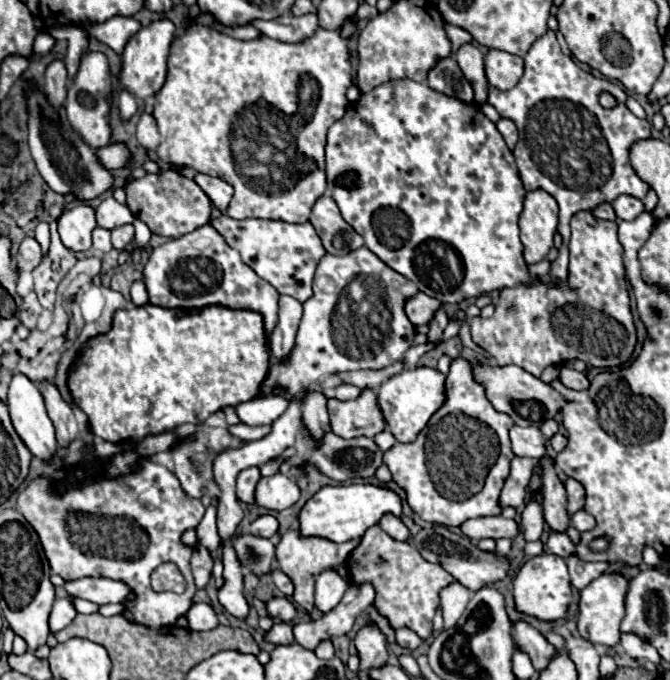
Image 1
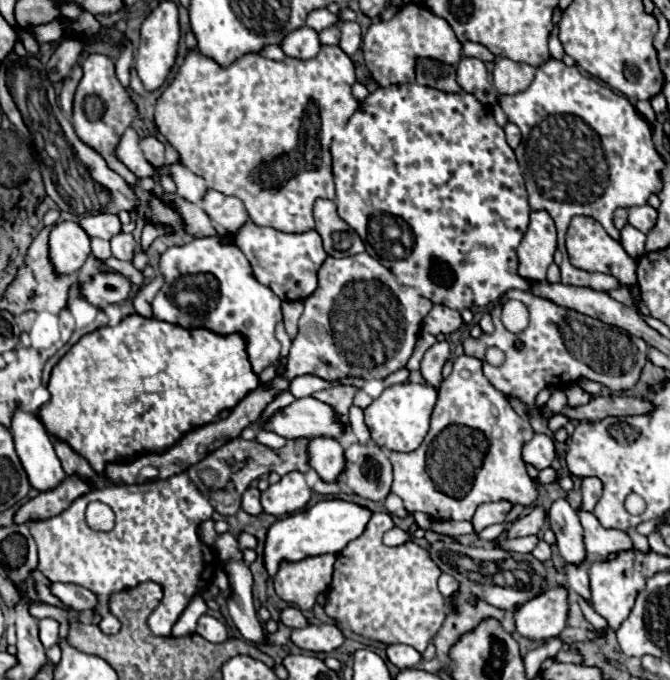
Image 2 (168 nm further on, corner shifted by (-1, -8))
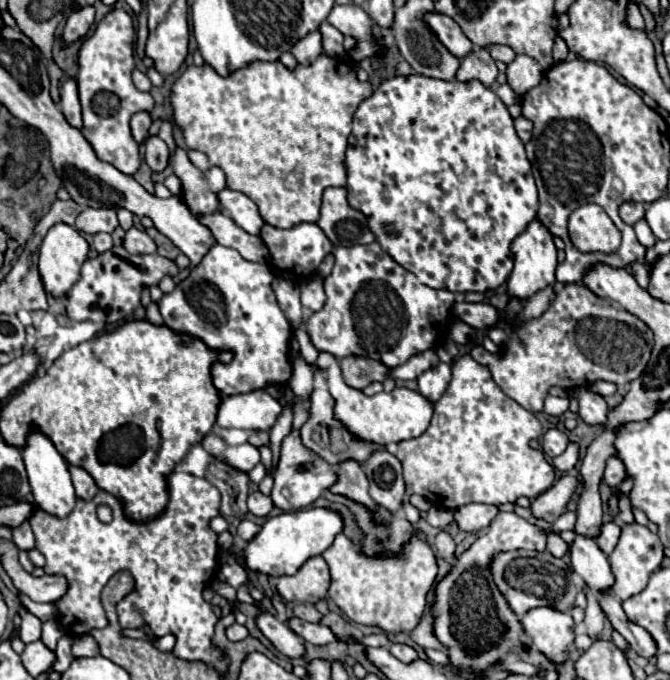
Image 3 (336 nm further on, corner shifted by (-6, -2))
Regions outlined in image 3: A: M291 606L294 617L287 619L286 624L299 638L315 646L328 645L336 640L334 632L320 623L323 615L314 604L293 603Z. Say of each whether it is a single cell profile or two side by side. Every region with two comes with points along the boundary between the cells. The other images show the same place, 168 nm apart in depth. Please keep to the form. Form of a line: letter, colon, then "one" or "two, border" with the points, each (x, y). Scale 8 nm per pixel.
A: two, border (294, 617), (298, 616), (310, 622), (319, 622)

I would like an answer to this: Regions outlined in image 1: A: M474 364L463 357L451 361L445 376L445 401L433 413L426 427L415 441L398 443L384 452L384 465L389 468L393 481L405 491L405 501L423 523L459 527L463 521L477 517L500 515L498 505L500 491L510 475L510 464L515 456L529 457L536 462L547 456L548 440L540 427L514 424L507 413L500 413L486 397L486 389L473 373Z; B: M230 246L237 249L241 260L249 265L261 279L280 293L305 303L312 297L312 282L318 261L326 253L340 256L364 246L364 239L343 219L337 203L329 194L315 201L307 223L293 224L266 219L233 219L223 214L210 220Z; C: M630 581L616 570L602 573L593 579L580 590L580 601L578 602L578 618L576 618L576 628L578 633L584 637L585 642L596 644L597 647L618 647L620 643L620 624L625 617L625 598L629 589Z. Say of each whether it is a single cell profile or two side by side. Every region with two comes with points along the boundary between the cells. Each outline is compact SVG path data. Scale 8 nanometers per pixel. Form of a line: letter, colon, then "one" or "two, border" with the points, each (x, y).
A: two, border (514, 424), (508, 431), (508, 434), (511, 450), (515, 455)
B: two, border (309, 220), (318, 236), (326, 252)
C: one

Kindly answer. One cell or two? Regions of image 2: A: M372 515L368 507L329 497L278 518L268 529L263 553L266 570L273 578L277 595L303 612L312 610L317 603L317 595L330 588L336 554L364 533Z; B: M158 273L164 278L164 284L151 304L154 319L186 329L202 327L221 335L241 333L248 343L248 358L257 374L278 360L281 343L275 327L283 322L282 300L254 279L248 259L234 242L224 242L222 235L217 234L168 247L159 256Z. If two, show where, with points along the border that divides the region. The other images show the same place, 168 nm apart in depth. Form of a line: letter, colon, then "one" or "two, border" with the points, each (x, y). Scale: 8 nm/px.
A: two, border (335, 554), (332, 552), (314, 554), (293, 561), (284, 559), (272, 577)
B: one

